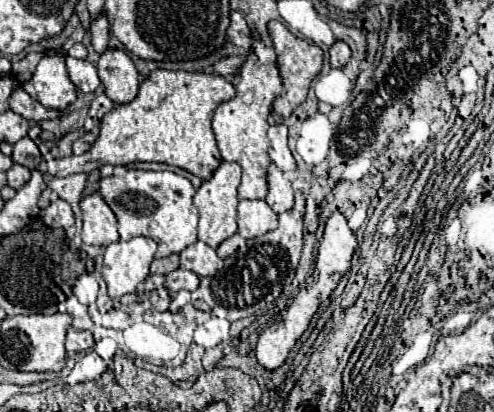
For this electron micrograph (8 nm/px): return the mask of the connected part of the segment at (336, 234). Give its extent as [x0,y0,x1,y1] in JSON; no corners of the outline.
[256,213,358,369]

